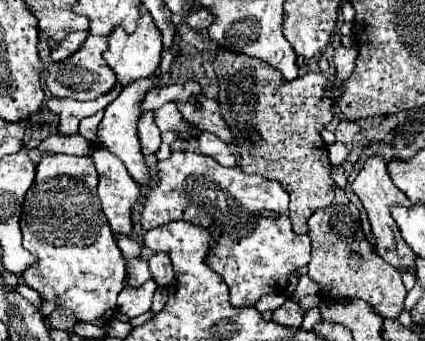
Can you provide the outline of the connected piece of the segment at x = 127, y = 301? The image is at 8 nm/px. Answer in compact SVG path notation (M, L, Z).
M147 280L143 286L139 288L131 288L131 286L125 286L119 294L119 300L117 300L117 308L129 316L129 318L135 318L139 314L145 314L151 310L151 300L153 300L153 294L157 290L157 284L153 280Z

